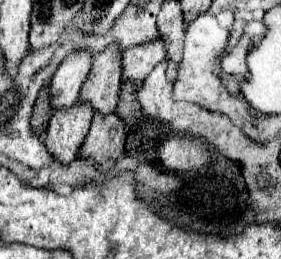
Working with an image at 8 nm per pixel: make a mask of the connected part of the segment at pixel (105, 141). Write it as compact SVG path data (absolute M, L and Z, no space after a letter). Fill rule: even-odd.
M113 112L109 116L97 114L93 118L91 130L79 150L81 158L93 158L93 164L99 168L105 168L113 160L117 160L123 154L125 148L127 130L123 120Z

